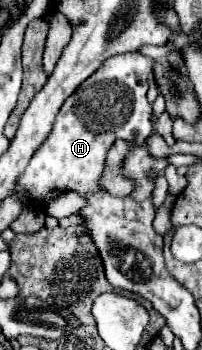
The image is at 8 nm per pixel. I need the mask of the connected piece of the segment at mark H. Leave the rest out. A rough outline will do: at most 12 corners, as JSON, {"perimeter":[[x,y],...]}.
{"perimeter":[[110,57],[64,101],[16,179],[16,199],[102,191],[114,141],[122,177],[150,199],[152,59]]}

